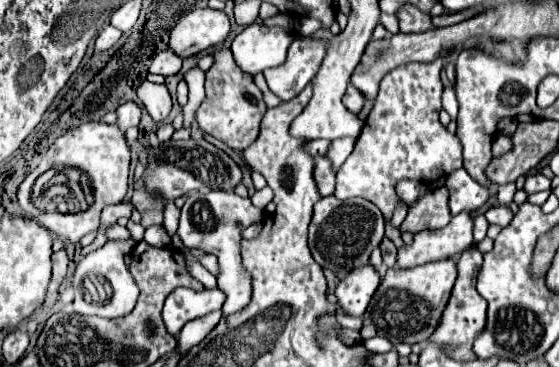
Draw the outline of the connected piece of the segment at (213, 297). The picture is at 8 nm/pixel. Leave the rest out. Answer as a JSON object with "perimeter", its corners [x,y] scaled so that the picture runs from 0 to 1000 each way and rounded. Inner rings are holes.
{"perimeter":[[[313,785],[292,834],[292,872],[299,899],[317,916],[320,899],[349,866],[367,861],[370,850],[392,845],[403,823],[403,796],[392,785],[342,790],[342,785]]]}

